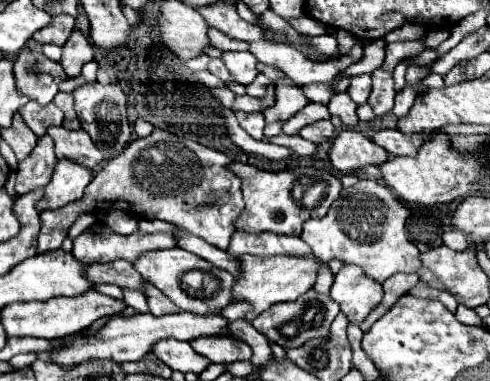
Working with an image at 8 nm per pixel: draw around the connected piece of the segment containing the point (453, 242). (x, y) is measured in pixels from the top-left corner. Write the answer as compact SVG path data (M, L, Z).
M455 228L443 234L443 244L447 244L453 250L465 250L465 248L471 246L469 240L467 240L467 236L463 236L461 232L455 232Z

